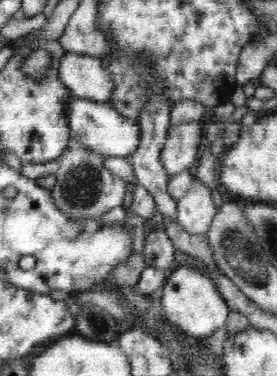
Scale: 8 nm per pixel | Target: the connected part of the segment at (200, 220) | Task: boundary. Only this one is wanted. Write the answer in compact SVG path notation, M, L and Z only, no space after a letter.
M195 179L186 194L177 201L177 222L187 233L206 234L217 215L212 188Z

